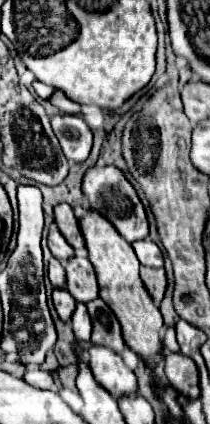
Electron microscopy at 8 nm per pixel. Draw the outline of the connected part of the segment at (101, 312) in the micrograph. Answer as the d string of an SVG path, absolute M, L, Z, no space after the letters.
M100 297L92 303L86 303L86 307L92 317L92 343L106 345L116 353L122 353L126 343L120 333L120 323L116 315L112 315L112 309Z

